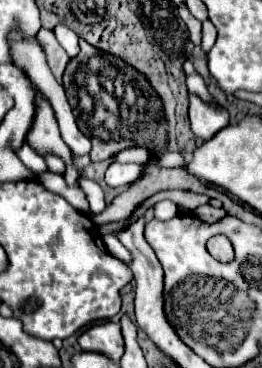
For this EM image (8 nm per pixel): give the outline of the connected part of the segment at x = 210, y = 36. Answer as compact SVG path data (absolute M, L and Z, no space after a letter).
M206 20L204 30L202 30L202 50L210 52L214 42L216 42L216 28L214 28L214 24L210 20Z

